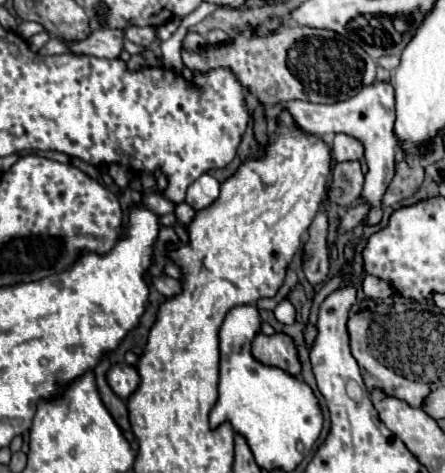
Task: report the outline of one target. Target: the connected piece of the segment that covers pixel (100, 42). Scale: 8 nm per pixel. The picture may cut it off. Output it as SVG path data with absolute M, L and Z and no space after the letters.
M98 29L82 41L64 41L64 45L72 53L84 53L94 57L120 57L122 35L124 31L118 29Z

